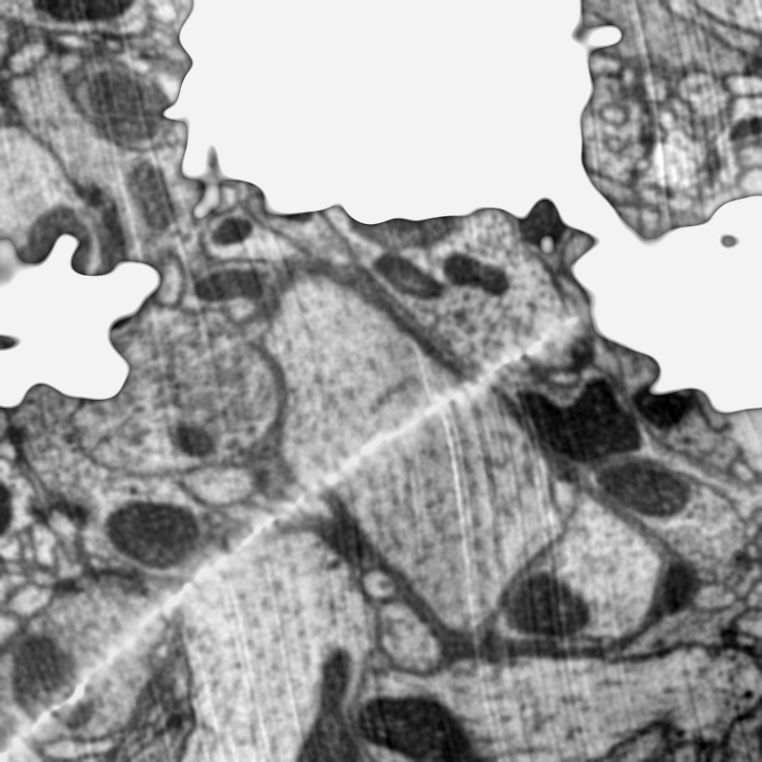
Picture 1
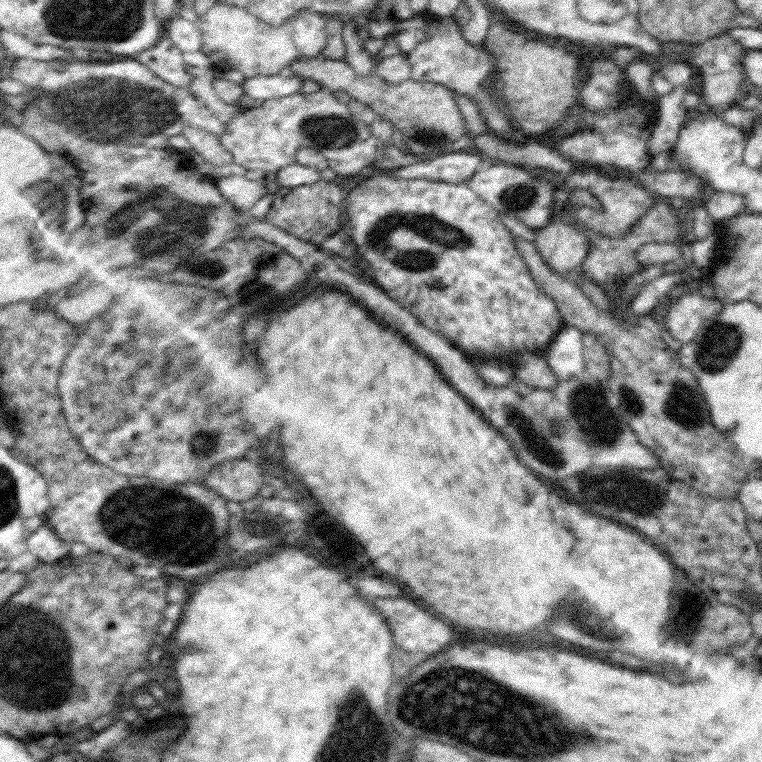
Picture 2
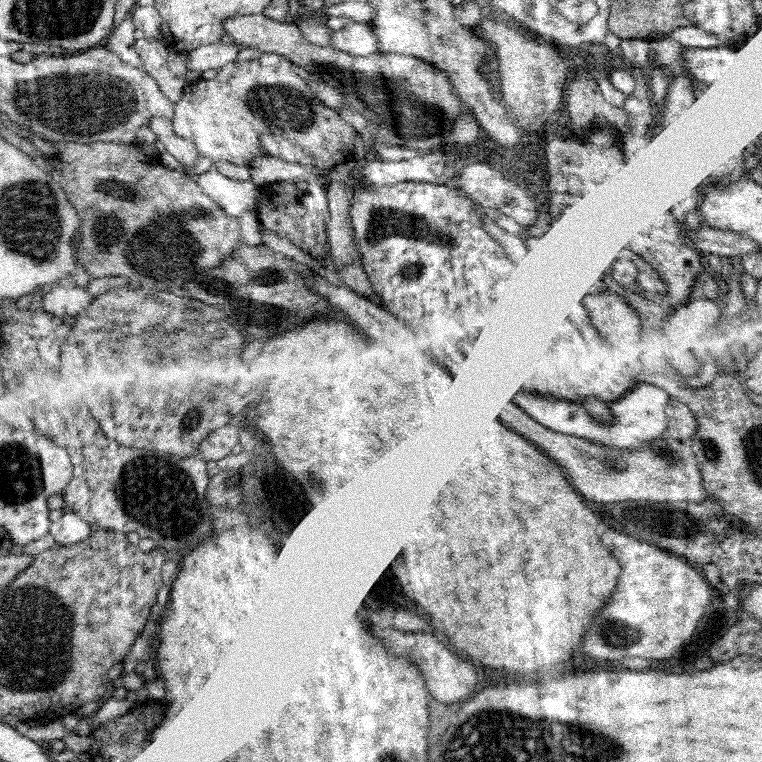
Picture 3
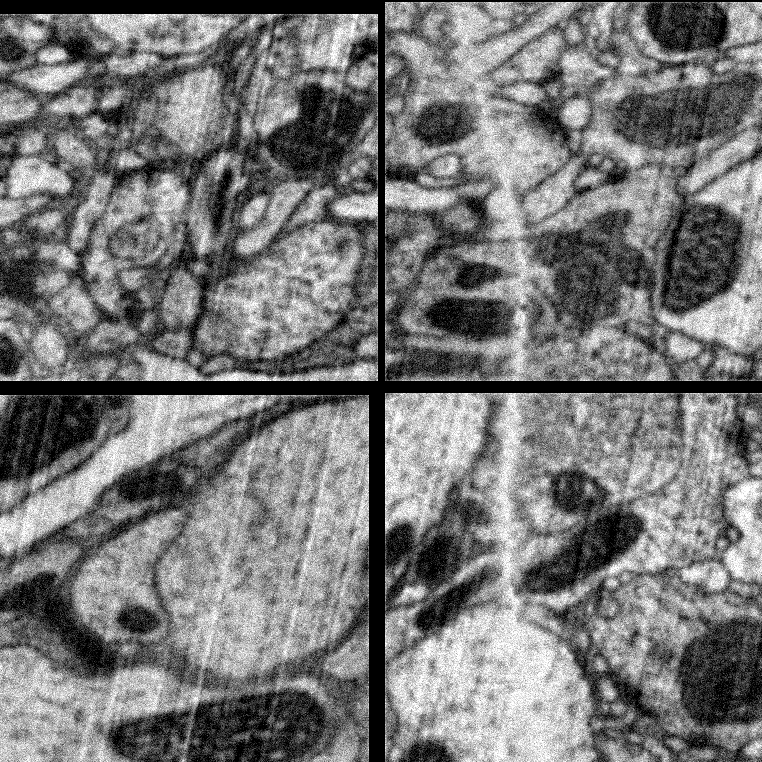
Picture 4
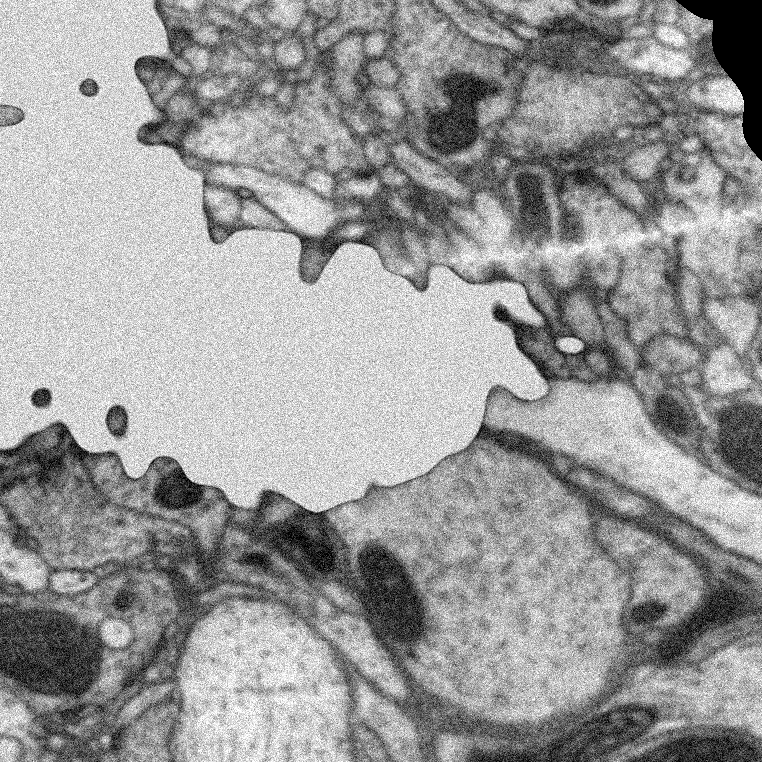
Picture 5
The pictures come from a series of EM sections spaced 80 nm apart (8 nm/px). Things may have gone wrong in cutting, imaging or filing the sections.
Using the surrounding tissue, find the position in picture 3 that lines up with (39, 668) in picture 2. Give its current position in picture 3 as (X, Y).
(37, 652)

